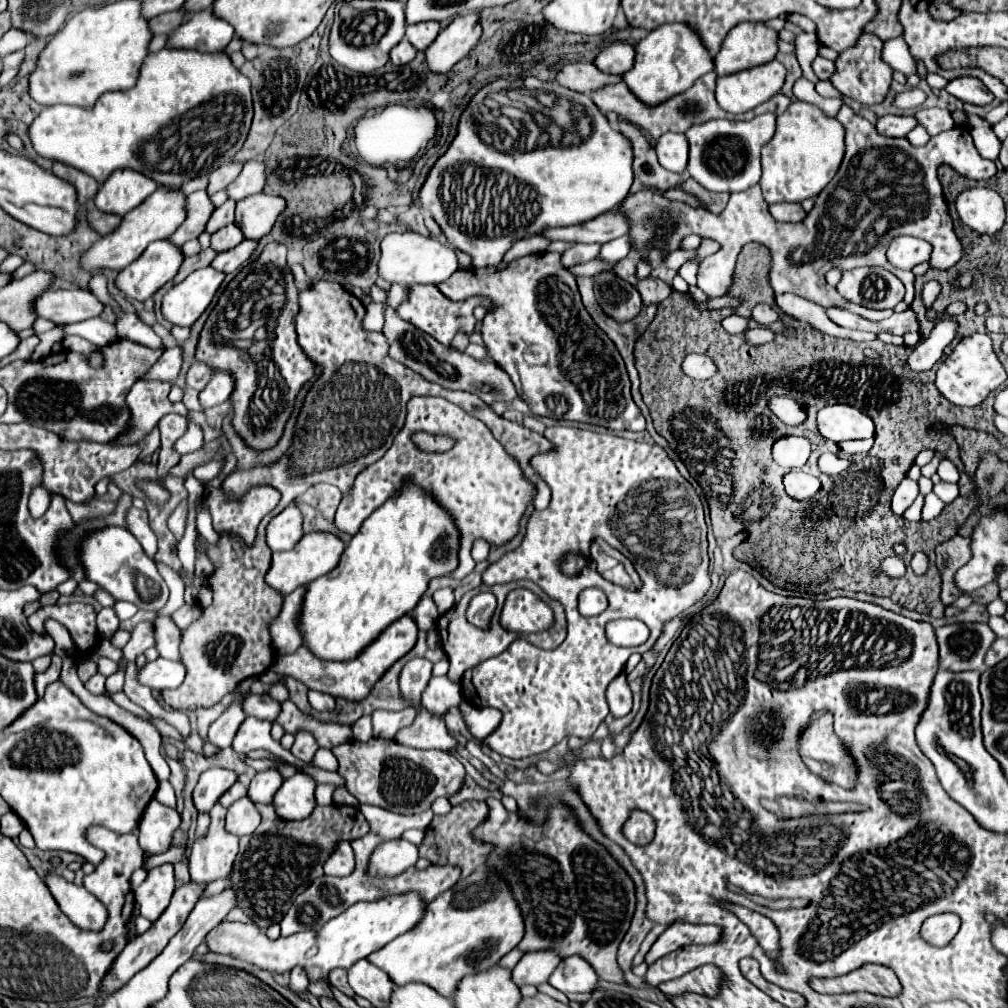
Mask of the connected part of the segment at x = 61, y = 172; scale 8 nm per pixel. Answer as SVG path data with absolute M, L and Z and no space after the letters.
M55 162L53 164L53 174L75 186L75 190L77 190L77 204L85 204L99 190L99 184L95 182L95 178L87 176L85 172L77 170L77 168L71 168L71 166L65 166L65 164Z

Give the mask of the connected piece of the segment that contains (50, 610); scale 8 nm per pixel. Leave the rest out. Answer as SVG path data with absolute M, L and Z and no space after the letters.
M67 604L67 606L41 606L35 614L27 618L29 626L35 632L45 632L43 622L47 618L53 618L69 628L79 654L91 652L91 648L97 644L97 626L95 626L95 612L89 604Z

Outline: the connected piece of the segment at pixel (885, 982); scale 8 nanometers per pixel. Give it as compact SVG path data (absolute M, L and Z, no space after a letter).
M863 964L855 972L847 976L835 978L813 978L809 985L822 994L841 994L841 992L873 992L879 996L897 996L901 992L901 984L891 968L883 968L881 964Z

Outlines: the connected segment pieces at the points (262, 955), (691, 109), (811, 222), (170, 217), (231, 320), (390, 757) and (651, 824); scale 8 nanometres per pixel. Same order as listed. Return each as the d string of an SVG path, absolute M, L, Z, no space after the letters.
M417 894L387 896L377 902L357 902L349 906L343 914L329 920L321 930L305 930L291 936L279 936L277 940L267 938L267 934L251 922L243 924L223 920L207 934L205 942L211 952L227 954L235 960L249 962L253 966L259 966L261 970L271 972L273 976L289 972L295 966L303 966L309 982L319 982L325 980L331 970L351 968L351 964L355 964L357 960L369 956L371 952L383 948L387 942L411 930L421 920L423 910L425 904Z
M709 72L705 76L701 76L687 92L683 94L677 94L673 98L669 98L667 102L659 104L657 108L647 108L645 104L641 104L631 92L629 88L619 82L619 84L609 84L607 88L597 88L595 92L589 94L589 98L593 100L593 104L603 112L615 112L621 120L627 120L631 124L635 124L637 128L645 130L647 134L651 134L653 138L659 138L661 134L665 132L685 132L689 126L693 124L699 124L699 122L707 122L711 118L727 118L727 120L751 120L753 116L759 116L759 114L765 114L765 112L773 112L773 114L783 114L785 108L791 104L791 100L783 94L775 94L771 96L767 102L759 104L757 108L753 108L751 112L743 112L743 114L731 114L731 112L723 112L723 108L719 108L713 92L715 92L715 78L717 74L715 72Z
M847 104L841 106L837 120L845 126L845 158L841 162L839 172L835 174L835 178L821 190L821 194L815 200L813 210L807 214L805 220L797 222L797 224L783 224L777 222L771 214L769 214L769 206L765 202L761 188L755 184L749 190L743 190L739 194L731 194L731 200L727 204L727 208L721 214L711 214L711 212L703 212L699 208L691 208L687 204L681 202L671 202L665 200L659 192L655 190L639 190L637 194L629 196L623 202L623 210L629 214L631 218L631 240L635 250L641 252L641 258L645 258L647 262L651 262L651 266L659 266L663 256L667 254L667 250L675 250L679 240L685 234L699 234L699 236L707 236L707 238L715 238L717 242L721 242L721 250L713 256L707 256L701 262L697 274L697 286L701 290L705 290L707 296L711 298L721 298L725 296L725 292L731 286L731 276L733 276L733 268L735 268L735 260L737 254L741 252L741 248L747 242L761 242L771 250L773 256L773 264L771 264L771 286L775 290L775 294L781 292L795 292L807 300L813 300L817 304L821 304L823 308L829 306L839 306L839 308L847 308L851 313L857 314L870 321L880 321L887 316L893 314L893 310L874 310L857 304L851 304L849 300L845 300L837 292L836 288L830 286L825 280L825 274L831 268L841 268L841 270L849 270L855 266L863 266L863 264L887 264L887 256L885 250L889 246L889 242L899 236L899 234L909 234L909 236L917 236L927 240L933 246L933 256L931 256L931 266L939 268L939 270L947 270L951 268L959 258L961 258L961 244L953 232L953 222L951 216L947 212L947 204L943 198L943 190L941 184L937 180L937 166L939 164L949 164L953 166L959 174L971 178L971 180L987 180L995 174L995 162L979 156L971 134L967 132L967 128L963 126L955 126L955 130L947 130L937 134L935 138L931 138L925 146L917 148L913 144L909 144L907 138L885 138L881 136L875 126L871 122L867 122L863 116L855 114Z
M159 186L145 202L141 202L137 208L133 208L121 218L119 228L115 228L111 236L105 238L101 236L91 248L87 248L87 252L79 256L79 266L87 272L103 268L123 270L127 264L139 258L151 242L163 240L165 236L173 234L177 226L183 222L183 218L185 218L185 196L175 186Z
M269 242L259 258L251 260L245 268L237 272L237 276L221 292L217 306L209 312L195 350L195 358L199 362L211 366L215 372L229 372L233 376L235 388L229 398L233 404L231 424L239 438L253 450L269 450L277 446L279 438L283 436L285 422L293 412L299 390L305 386L307 380L315 376L317 370L317 364L311 362L303 348L299 348L295 328L293 325L291 327L291 320L294 322L299 312L299 292L293 282L293 274L285 262L285 254L287 248L283 244Z
M371 738L369 742L351 740L335 746L333 754L339 760L337 772L343 776L347 790L361 804L373 804L397 814L415 814L431 808L435 798L453 796L465 778L465 768L453 754L443 750L417 750L385 738Z
M631 810L621 832L633 844L649 844L655 832L655 820L643 810Z

